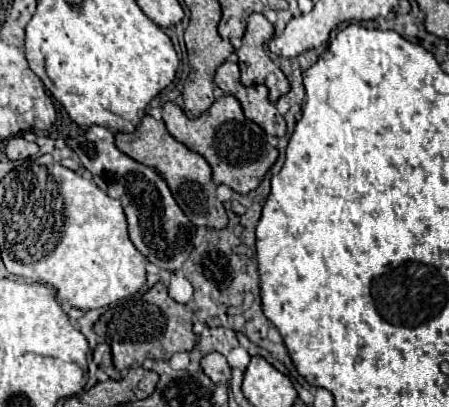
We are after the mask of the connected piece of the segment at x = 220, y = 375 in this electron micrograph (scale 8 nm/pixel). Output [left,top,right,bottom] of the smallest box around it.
[200,351,230,383]

